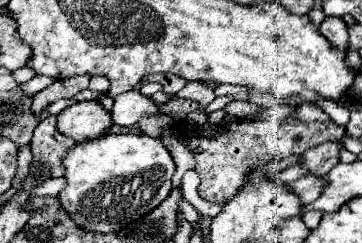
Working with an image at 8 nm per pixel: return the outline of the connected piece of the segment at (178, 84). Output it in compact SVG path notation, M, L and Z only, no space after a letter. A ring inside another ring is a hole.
M152 74L152 76L144 78L142 84L148 84L148 82L160 82L162 84L162 90L170 98L174 98L186 86L186 80L184 78L178 78L178 76L172 76L172 74Z

